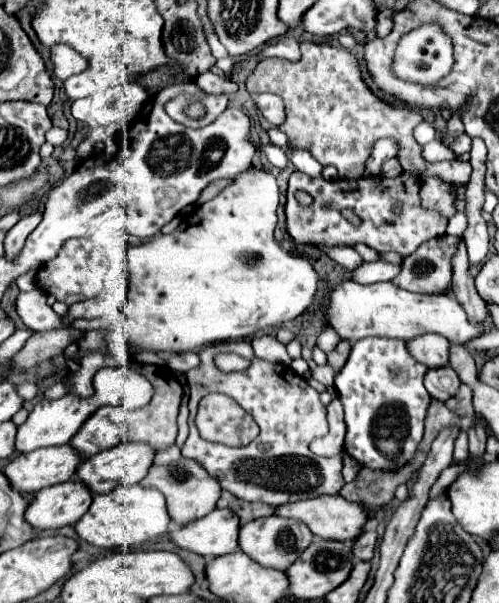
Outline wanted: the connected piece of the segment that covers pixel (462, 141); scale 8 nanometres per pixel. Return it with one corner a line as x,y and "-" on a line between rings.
465,133
463,135
459,135
455,141
453,141
453,145
451,145
451,149
457,153
457,155
463,155
463,153
469,153
471,151
471,137
467,137

